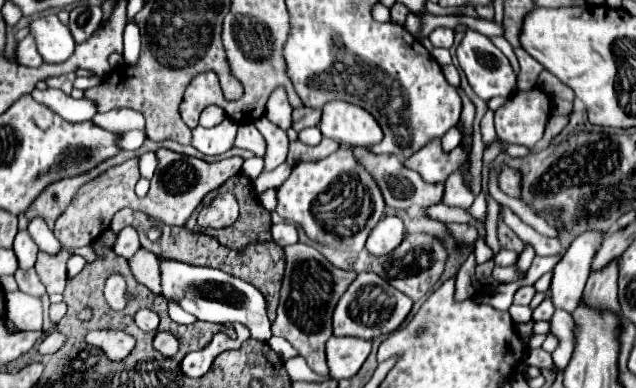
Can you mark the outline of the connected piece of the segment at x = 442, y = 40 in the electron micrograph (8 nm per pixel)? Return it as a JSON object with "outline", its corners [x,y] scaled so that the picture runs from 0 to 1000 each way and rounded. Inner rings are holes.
{"outline":[[[689,70],[676,85],[676,111],[682,121],[698,121],[698,126],[708,126],[711,111],[714,111],[714,80],[711,75],[701,75],[701,70]]]}

